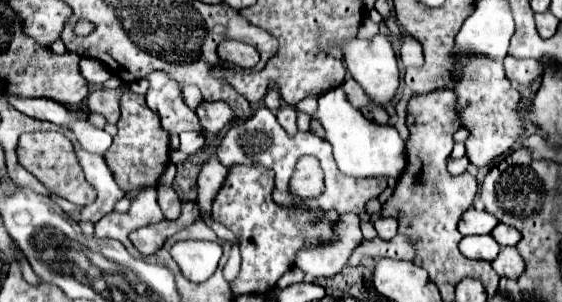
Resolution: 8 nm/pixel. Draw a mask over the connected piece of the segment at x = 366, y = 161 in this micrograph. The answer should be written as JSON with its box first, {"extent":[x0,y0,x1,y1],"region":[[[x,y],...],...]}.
{"extent":[315,88,405,178],"region":[[[333,88],[319,96],[319,108],[315,116],[327,136],[325,140],[333,146],[333,156],[337,166],[343,174],[355,178],[369,178],[369,176],[385,176],[385,178],[399,178],[405,168],[405,142],[401,140],[395,126],[381,126],[367,120],[347,98],[343,88]]]}

